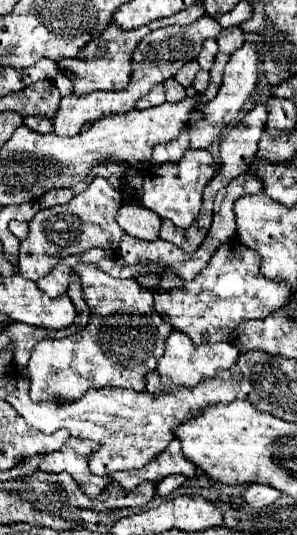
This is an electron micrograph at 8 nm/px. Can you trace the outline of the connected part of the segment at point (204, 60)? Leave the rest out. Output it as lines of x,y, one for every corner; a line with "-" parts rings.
207,38
207,40
203,42
203,48
201,48
199,58
197,58
201,70
211,70
213,60
215,60
215,56
217,56
217,50
219,50
219,46
217,46
217,42
215,42
213,38

